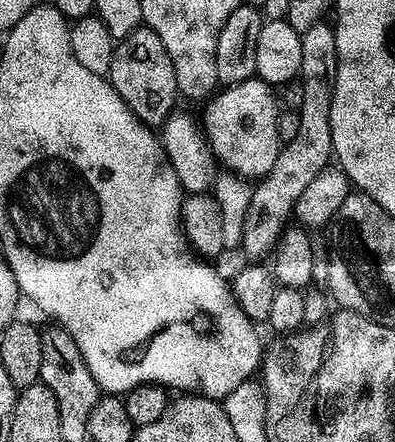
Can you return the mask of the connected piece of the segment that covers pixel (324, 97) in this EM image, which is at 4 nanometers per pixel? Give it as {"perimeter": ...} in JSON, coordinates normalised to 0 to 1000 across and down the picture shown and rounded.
{"perimeter":[[[823,45],[762,72],[762,156],[757,179],[770,192],[767,235],[754,249],[757,299],[739,319],[716,326],[678,396],[651,412],[623,468],[623,498],[613,505],[613,559],[633,577],[663,577],[686,566],[714,534],[719,516],[744,484],[744,466],[770,437],[770,425],[833,380],[843,362],[838,296],[838,242],[848,201],[848,170],[856,154],[843,59]]]}

